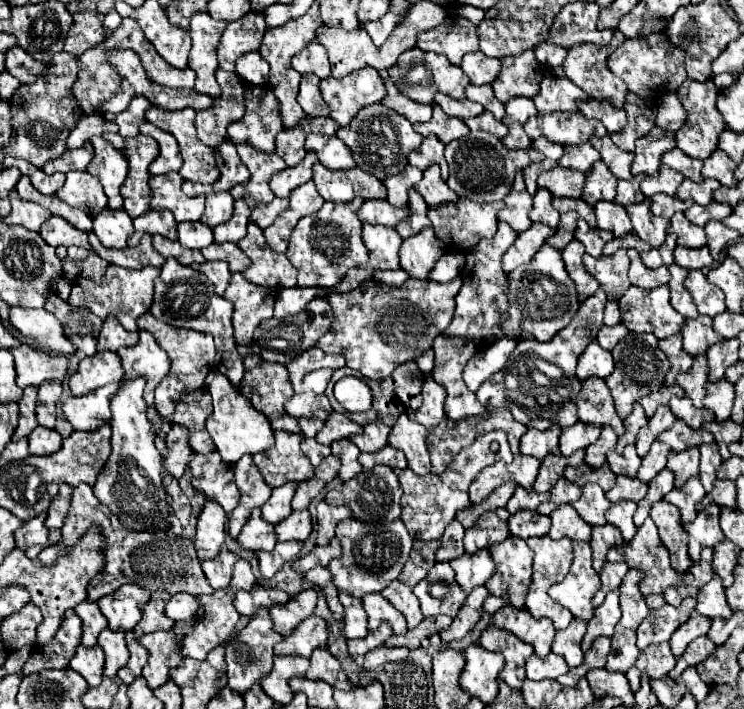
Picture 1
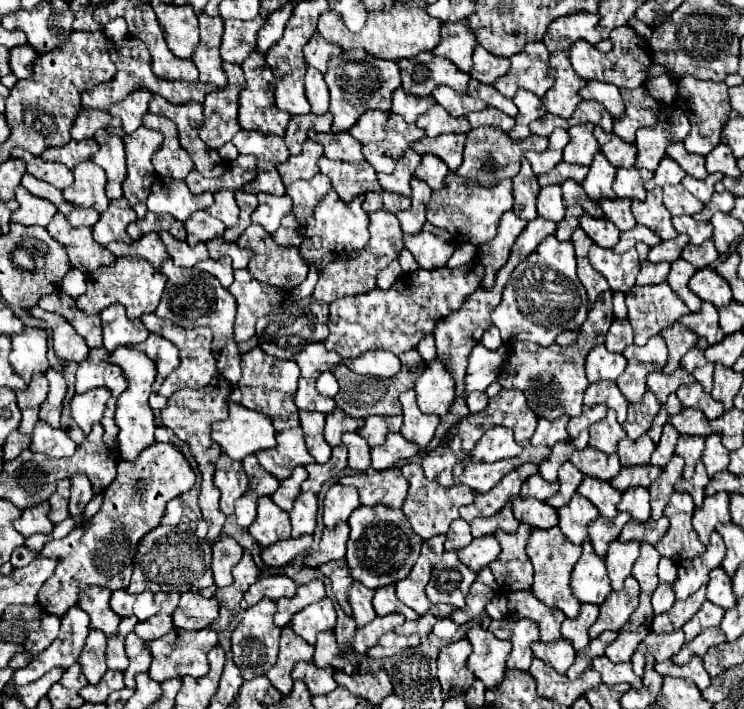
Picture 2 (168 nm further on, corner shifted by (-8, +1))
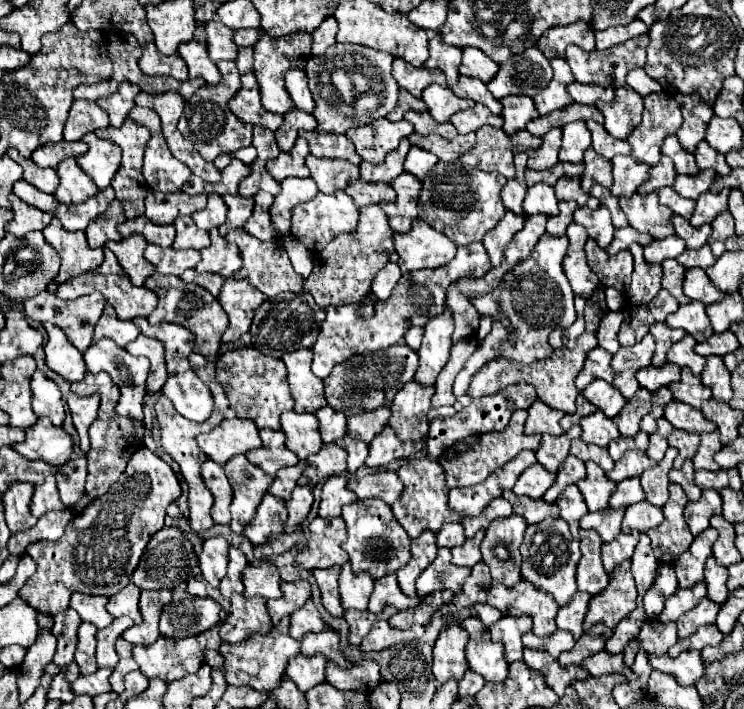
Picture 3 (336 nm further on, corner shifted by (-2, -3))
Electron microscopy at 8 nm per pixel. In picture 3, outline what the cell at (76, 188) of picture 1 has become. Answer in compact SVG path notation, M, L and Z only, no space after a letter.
M75 158L63 160L57 166L57 172L61 176L61 184L53 196L63 204L81 204L99 192L93 180L79 168Z

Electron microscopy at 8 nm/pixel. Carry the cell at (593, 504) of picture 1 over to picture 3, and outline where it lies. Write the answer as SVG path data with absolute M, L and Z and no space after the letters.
M587 462L585 466L587 466L587 476L577 486L589 506L589 512L599 512L609 508L609 498L613 496L617 486L611 484L611 480L597 464Z

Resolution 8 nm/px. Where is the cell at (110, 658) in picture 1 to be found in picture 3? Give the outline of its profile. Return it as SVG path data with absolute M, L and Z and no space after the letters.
M115 618L111 626L97 632L97 666L99 668L115 668L119 656L115 652L115 640L123 634L123 630L131 628L133 622L129 618Z

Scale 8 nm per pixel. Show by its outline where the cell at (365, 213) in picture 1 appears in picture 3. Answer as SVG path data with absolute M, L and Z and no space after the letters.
M353 180L345 192L353 198L357 208L383 204L383 202L395 202L395 190L387 184L367 184L365 180Z

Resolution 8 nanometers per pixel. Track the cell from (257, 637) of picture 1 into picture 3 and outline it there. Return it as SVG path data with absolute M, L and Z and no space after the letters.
M243 594L231 598L231 614L221 626L221 640L229 644L241 644L253 634L267 634L271 630L271 618L265 606L267 600L247 600Z

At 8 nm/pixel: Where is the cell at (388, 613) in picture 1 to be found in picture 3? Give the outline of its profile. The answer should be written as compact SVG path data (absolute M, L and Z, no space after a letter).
M383 576L383 580L375 580L375 590L369 600L369 612L379 614L387 606L393 606L399 612L403 612L415 608L415 604L419 604L419 598L403 596L395 576Z

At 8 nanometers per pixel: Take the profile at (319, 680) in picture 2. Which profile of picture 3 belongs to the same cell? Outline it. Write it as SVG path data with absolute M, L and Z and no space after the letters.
M293 656L287 666L287 676L301 688L301 692L307 692L315 688L317 684L325 682L325 656Z

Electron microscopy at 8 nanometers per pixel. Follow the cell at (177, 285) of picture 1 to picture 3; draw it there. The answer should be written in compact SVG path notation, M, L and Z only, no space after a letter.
M157 272L151 274L145 280L145 286L151 288L153 292L157 292L159 296L159 304L157 308L151 312L151 316L147 318L149 324L161 324L165 322L173 322L179 326L189 328L195 336L197 336L197 344L195 344L195 352L199 352L201 356L205 356L209 362L217 362L219 360L219 348L221 348L221 336L227 330L227 314L221 308L219 300L215 296L211 296L207 290L203 288L195 288L195 290L187 290L187 284L183 284L179 278L167 278L167 276L159 276Z

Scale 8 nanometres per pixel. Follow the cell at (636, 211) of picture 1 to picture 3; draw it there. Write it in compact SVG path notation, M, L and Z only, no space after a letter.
M655 192L635 194L631 198L619 200L619 204L629 220L629 226L633 226L635 230L647 232L653 238L667 238L675 234L671 228L673 212L667 206L659 204Z

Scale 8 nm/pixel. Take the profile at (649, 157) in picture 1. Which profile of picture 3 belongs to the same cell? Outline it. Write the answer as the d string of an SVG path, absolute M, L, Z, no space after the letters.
M671 92L649 94L643 98L643 122L631 132L627 142L633 148L633 158L655 166L661 158L661 144L669 134L675 134L681 126L681 110Z

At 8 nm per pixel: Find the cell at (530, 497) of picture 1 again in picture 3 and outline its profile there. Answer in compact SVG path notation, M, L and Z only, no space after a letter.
M535 464L531 468L527 468L527 472L523 472L517 480L517 484L513 486L515 494L523 494L529 498L541 498L543 492L555 482L555 474L547 472L541 464Z

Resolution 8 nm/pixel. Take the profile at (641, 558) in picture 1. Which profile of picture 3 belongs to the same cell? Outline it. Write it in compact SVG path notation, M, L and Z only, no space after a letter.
M639 502L627 508L623 518L623 532L647 532L651 528L657 528L663 522L663 510L651 506L649 502Z

